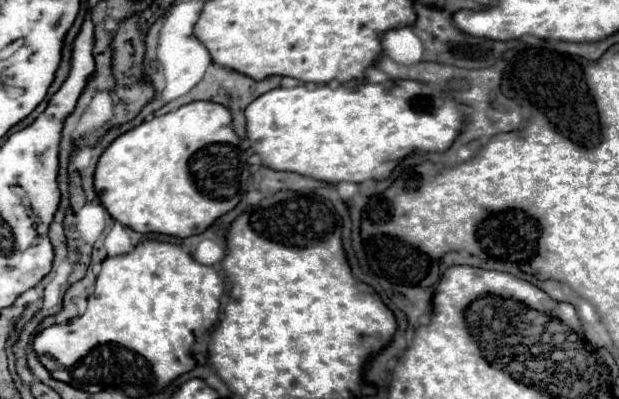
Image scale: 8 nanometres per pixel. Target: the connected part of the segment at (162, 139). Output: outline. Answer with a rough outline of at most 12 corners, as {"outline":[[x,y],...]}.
{"outline":[[231,111],[127,131],[95,189],[137,233],[203,233],[241,201]]}

